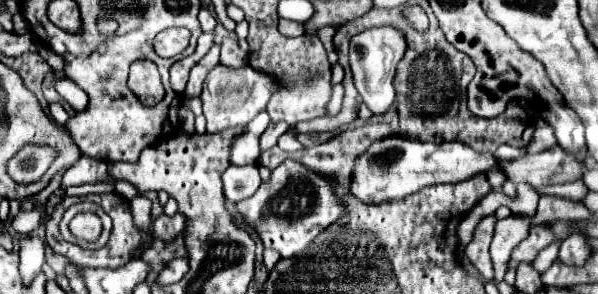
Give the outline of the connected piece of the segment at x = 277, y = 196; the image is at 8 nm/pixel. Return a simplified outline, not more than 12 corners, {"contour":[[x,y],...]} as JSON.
{"contour":[[292,160],[238,202],[282,258],[344,214],[332,184]]}

